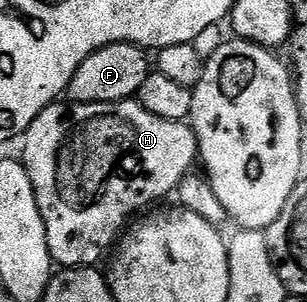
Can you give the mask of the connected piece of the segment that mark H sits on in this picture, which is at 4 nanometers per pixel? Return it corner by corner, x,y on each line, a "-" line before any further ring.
134,98
117,100
115,104
62,103
63,102
55,102
48,105
48,107
34,119
32,126
25,132
24,139
21,141
23,144
20,159
22,163
26,165
26,173
32,182
32,190
36,194
38,209
44,218
44,230
48,238
48,250
50,251
51,261
53,261
55,265
61,266
63,269
89,268
97,265
99,263
97,260
100,259
102,255
105,257
107,253
115,247
116,241
123,235
124,229
139,213
154,206
149,206
149,204
154,204
157,200
164,199
169,192
170,195
177,193
178,185
181,184
186,176
191,175
193,168
190,167
196,164
196,161
199,159
198,139
194,137
194,130
190,127
189,123
180,120
156,118
156,114
148,114
148,110
144,110
144,106
138,103
137,99

